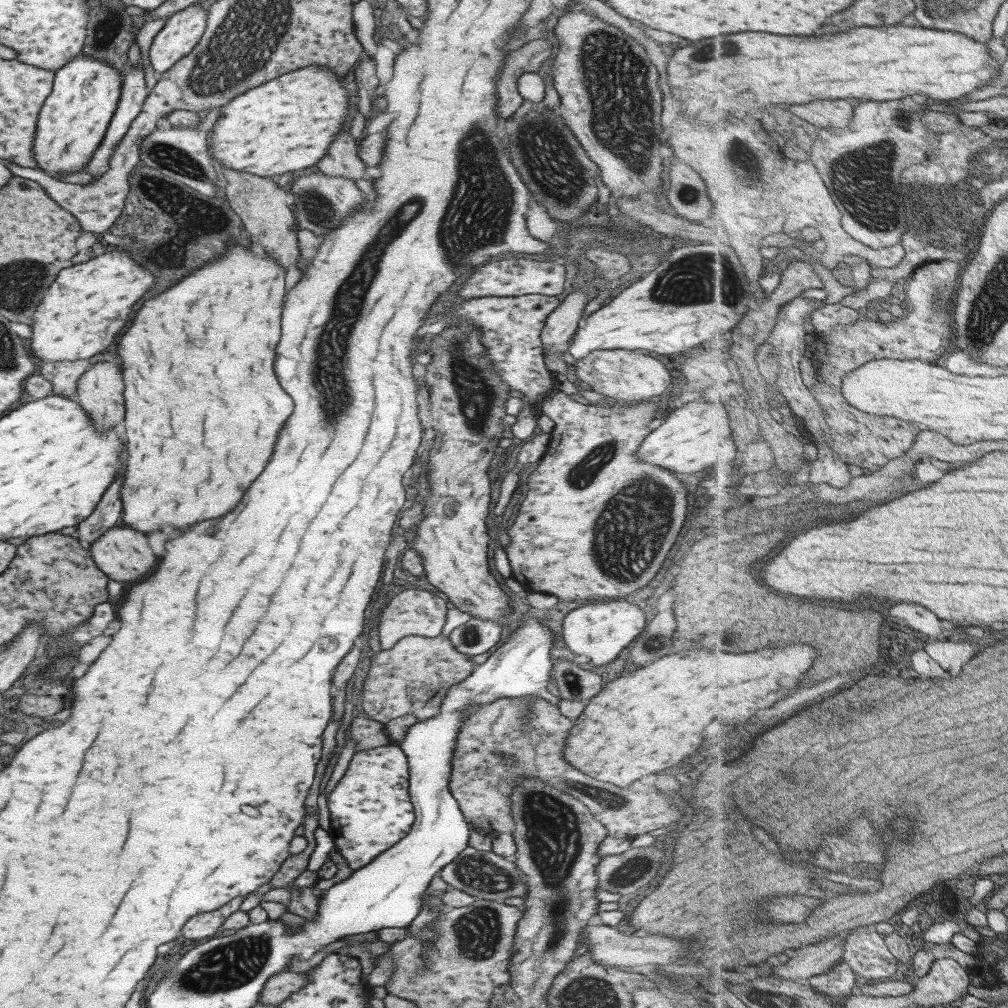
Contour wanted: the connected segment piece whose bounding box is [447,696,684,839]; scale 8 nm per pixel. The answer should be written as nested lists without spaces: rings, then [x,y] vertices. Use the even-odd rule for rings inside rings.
[[[527,696],[497,698],[491,704],[475,705],[468,710],[468,713],[464,714],[464,719],[458,726],[454,740],[447,788],[457,801],[463,820],[470,828],[476,828],[483,833],[495,836],[513,833],[514,822],[510,811],[510,794],[514,789],[514,784],[524,776],[538,778],[543,783],[550,784],[553,788],[581,802],[586,806],[591,816],[605,827],[609,837],[631,839],[643,835],[649,830],[673,825],[680,816],[684,815],[684,811],[676,808],[676,805],[681,805],[680,795],[670,794],[670,798],[664,797],[664,793],[653,785],[644,785],[638,780],[633,781],[627,788],[619,788],[607,782],[597,781],[571,766],[562,757],[562,748],[568,730],[572,727],[572,721],[561,715],[558,707],[549,704],[547,700],[539,697],[529,703]]]

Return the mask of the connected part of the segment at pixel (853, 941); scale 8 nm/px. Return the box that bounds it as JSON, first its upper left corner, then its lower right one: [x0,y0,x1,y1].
[842,931,898,982]

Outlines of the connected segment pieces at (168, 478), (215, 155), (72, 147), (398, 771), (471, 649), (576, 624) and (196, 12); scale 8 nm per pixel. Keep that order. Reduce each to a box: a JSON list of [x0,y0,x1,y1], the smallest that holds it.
[[77,244,291,547],[206,64,347,178],[33,52,123,177],[326,744,414,870],[448,618,501,656],[561,599,645,666],[148,1,207,76]]

